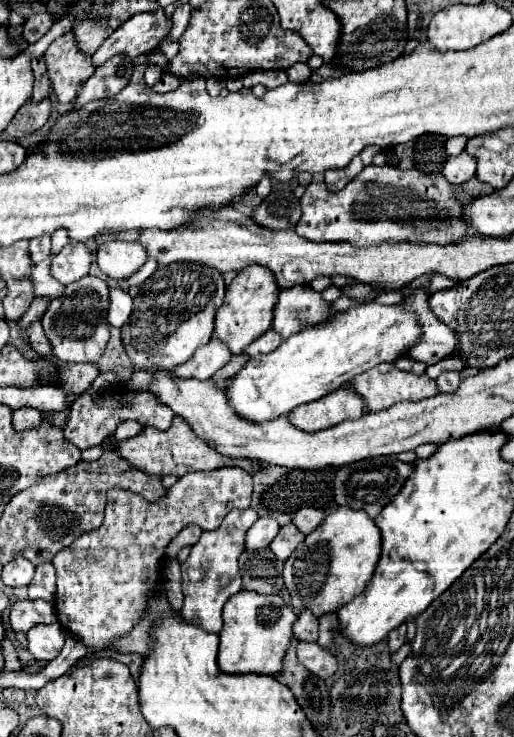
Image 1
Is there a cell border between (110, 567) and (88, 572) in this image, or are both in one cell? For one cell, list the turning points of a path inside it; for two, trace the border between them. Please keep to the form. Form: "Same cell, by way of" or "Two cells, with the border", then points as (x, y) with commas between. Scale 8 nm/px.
Same cell, by way of (99, 570)

